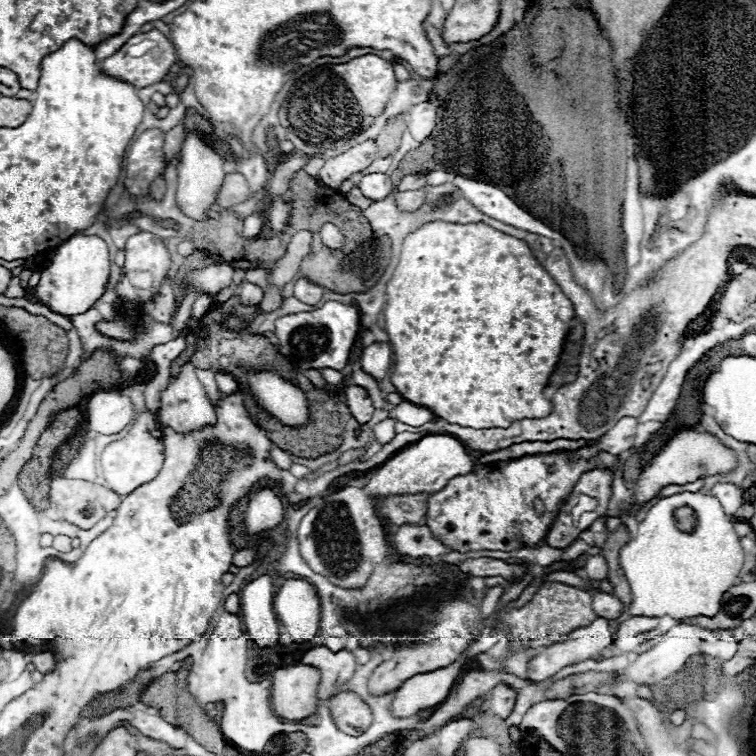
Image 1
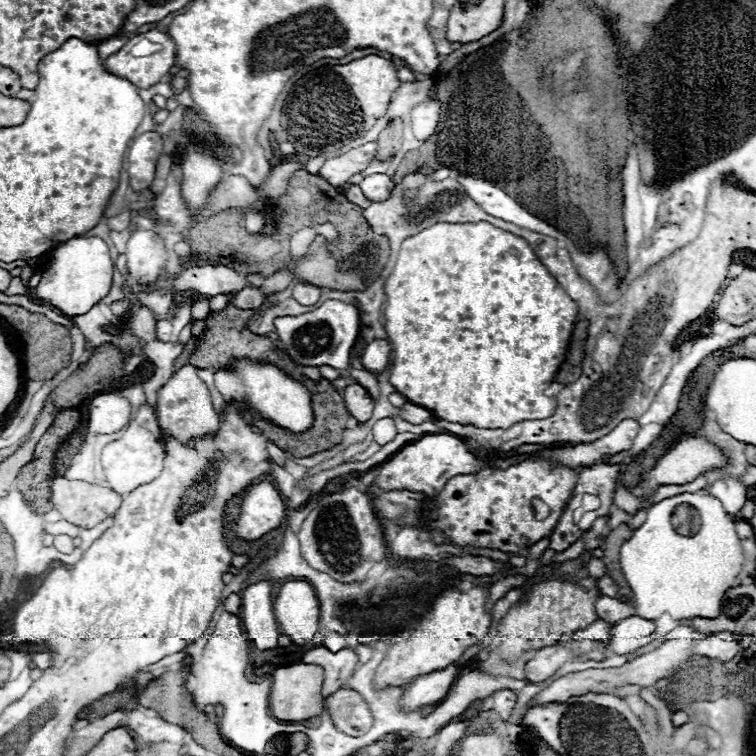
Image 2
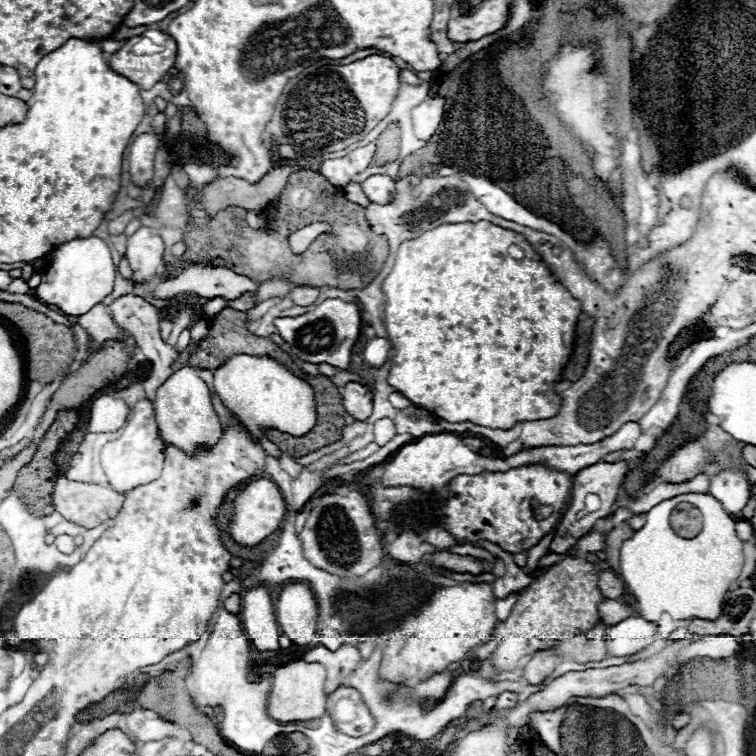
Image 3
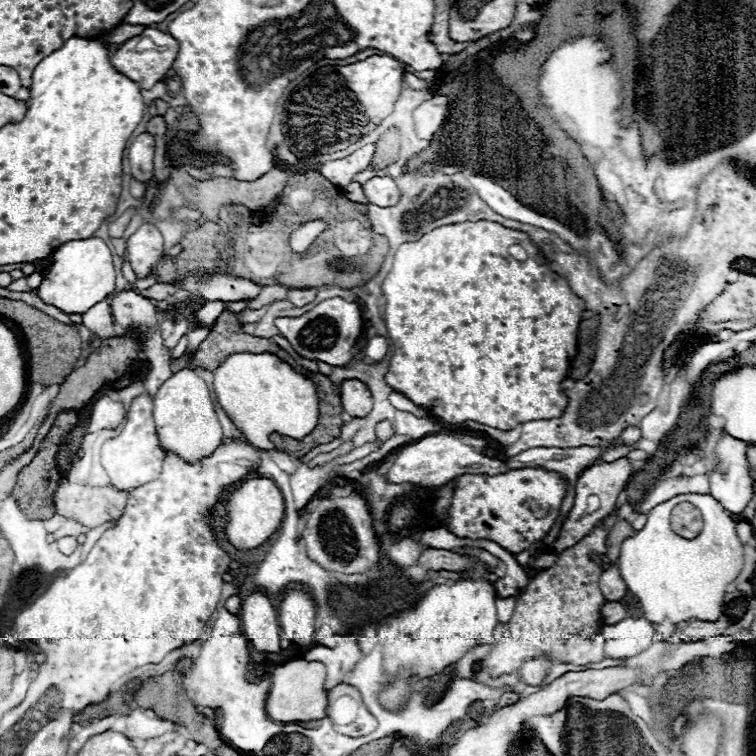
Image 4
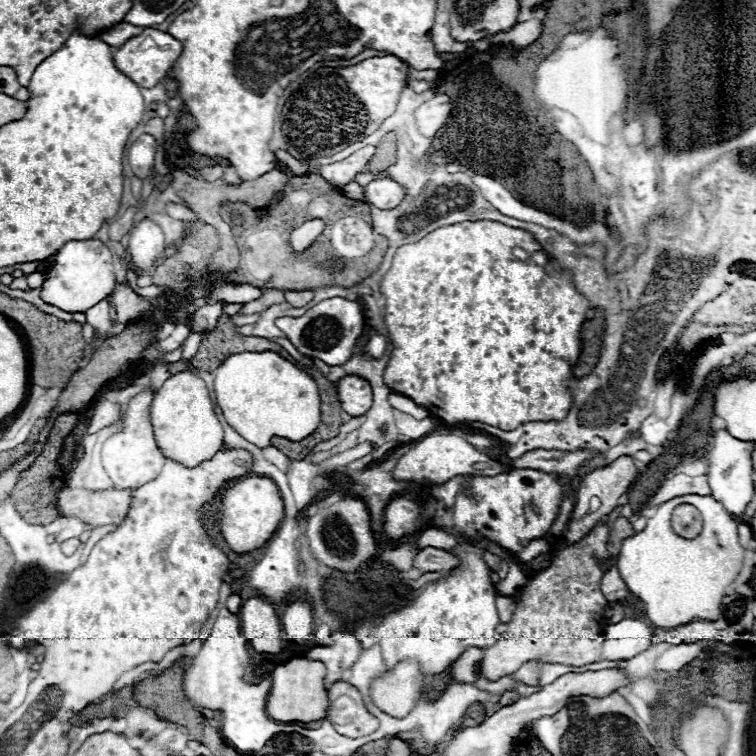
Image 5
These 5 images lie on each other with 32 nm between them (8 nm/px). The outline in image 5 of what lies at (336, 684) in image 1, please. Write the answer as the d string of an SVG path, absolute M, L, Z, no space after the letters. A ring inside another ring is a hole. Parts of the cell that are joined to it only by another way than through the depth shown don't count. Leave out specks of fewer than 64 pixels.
M334 632L332 638L334 638L332 646L316 646L306 652L306 658L320 660L326 664L326 680L324 680L326 688L338 682L342 678L342 672L352 668L352 664L358 660L362 652L360 640L356 640L348 632Z

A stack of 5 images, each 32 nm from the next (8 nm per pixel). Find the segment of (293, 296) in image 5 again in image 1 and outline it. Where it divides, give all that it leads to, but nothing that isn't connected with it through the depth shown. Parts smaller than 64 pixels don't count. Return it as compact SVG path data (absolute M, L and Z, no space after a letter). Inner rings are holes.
M298 278L296 284L294 284L294 296L298 300L302 300L304 304L310 304L310 306L318 304L322 294L324 294L324 288L314 284L314 282L310 282L308 278Z

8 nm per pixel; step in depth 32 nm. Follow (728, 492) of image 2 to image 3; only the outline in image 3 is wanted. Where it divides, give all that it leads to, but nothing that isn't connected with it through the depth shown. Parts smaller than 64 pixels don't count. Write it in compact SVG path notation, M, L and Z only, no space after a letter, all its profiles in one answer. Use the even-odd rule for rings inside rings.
M722 470L712 482L708 490L716 500L722 502L726 512L738 514L746 502L750 500L750 484L746 482L742 472L732 472L732 470Z

